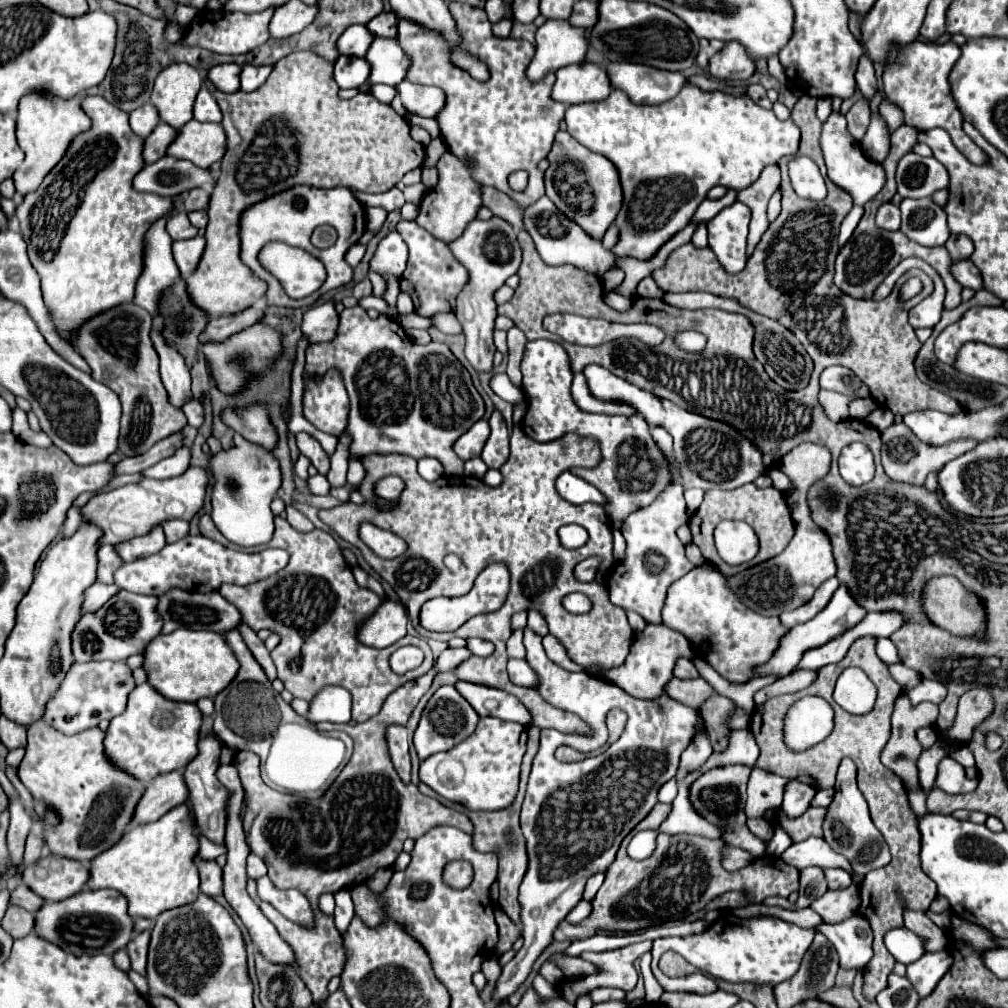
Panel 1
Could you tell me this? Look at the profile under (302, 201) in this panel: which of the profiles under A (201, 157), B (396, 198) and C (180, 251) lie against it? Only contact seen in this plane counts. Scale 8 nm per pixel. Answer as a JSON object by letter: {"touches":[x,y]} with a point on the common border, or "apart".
{"A":"apart","B":{"touches":[357,198]},"C":"apart"}

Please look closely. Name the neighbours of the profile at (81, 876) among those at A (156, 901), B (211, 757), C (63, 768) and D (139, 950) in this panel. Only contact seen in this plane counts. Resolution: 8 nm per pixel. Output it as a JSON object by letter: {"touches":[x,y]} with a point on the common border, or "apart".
{"A":{"touches":[89,876]},"B":"apart","C":{"touches":[67,857]},"D":"apart"}

